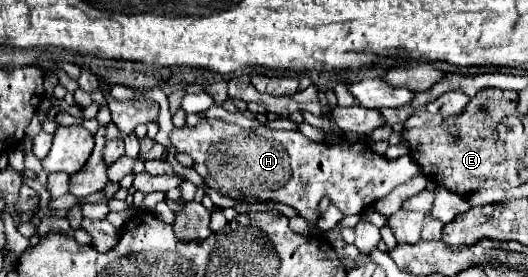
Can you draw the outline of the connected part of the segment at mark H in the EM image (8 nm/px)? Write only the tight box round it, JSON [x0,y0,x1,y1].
[169,118,425,220]

